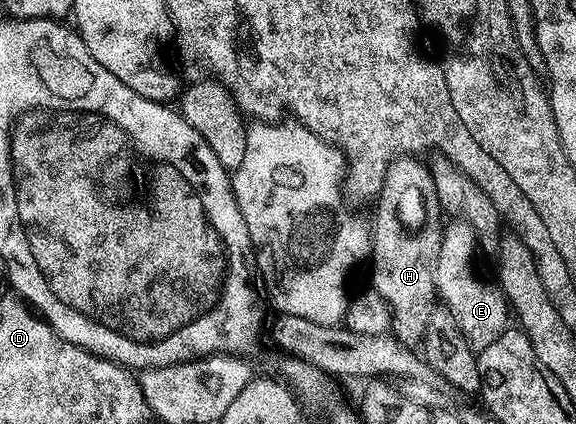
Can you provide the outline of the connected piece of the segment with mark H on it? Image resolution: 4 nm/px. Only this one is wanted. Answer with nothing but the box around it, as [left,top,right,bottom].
[369,156,444,348]

